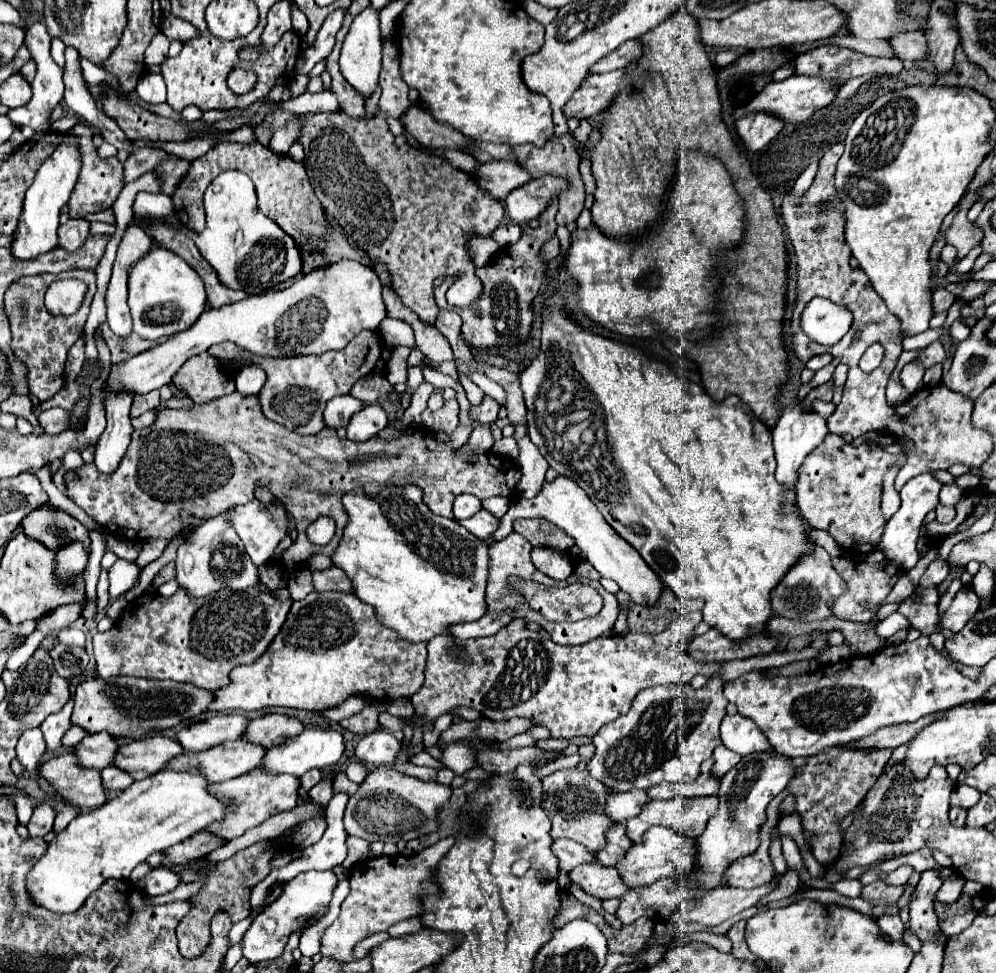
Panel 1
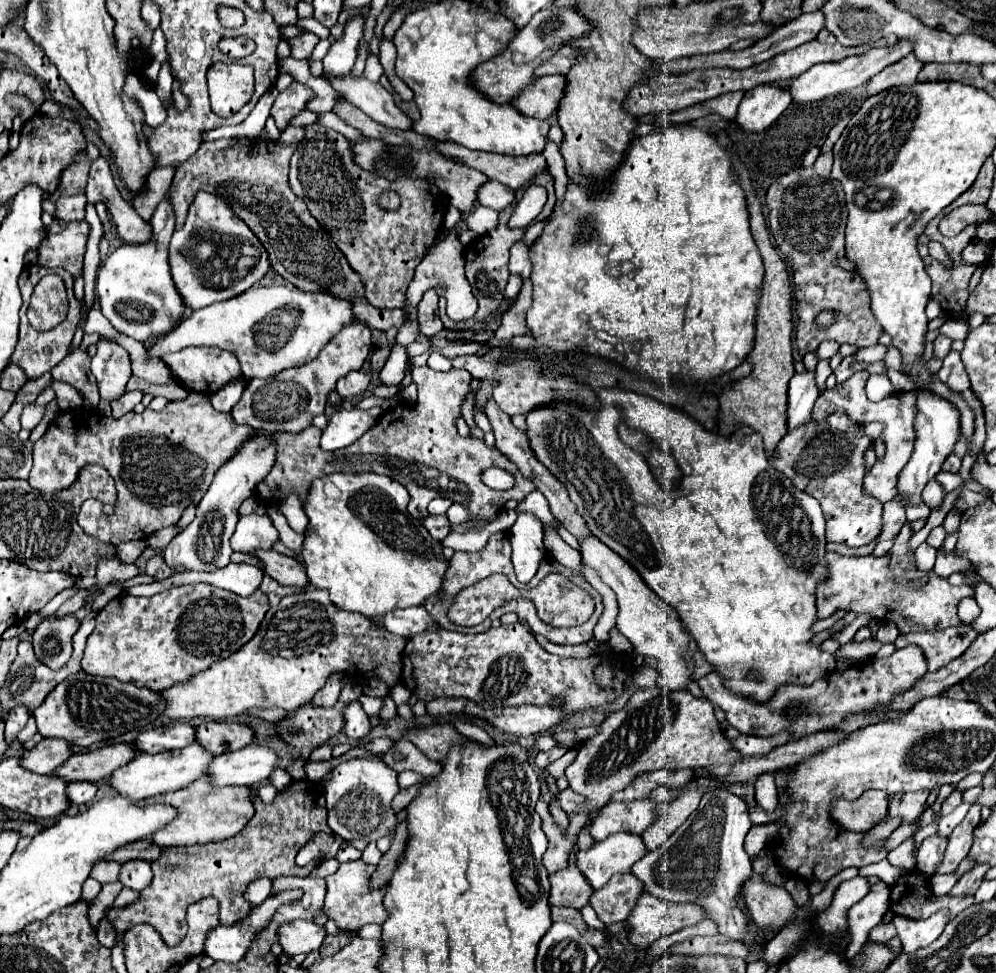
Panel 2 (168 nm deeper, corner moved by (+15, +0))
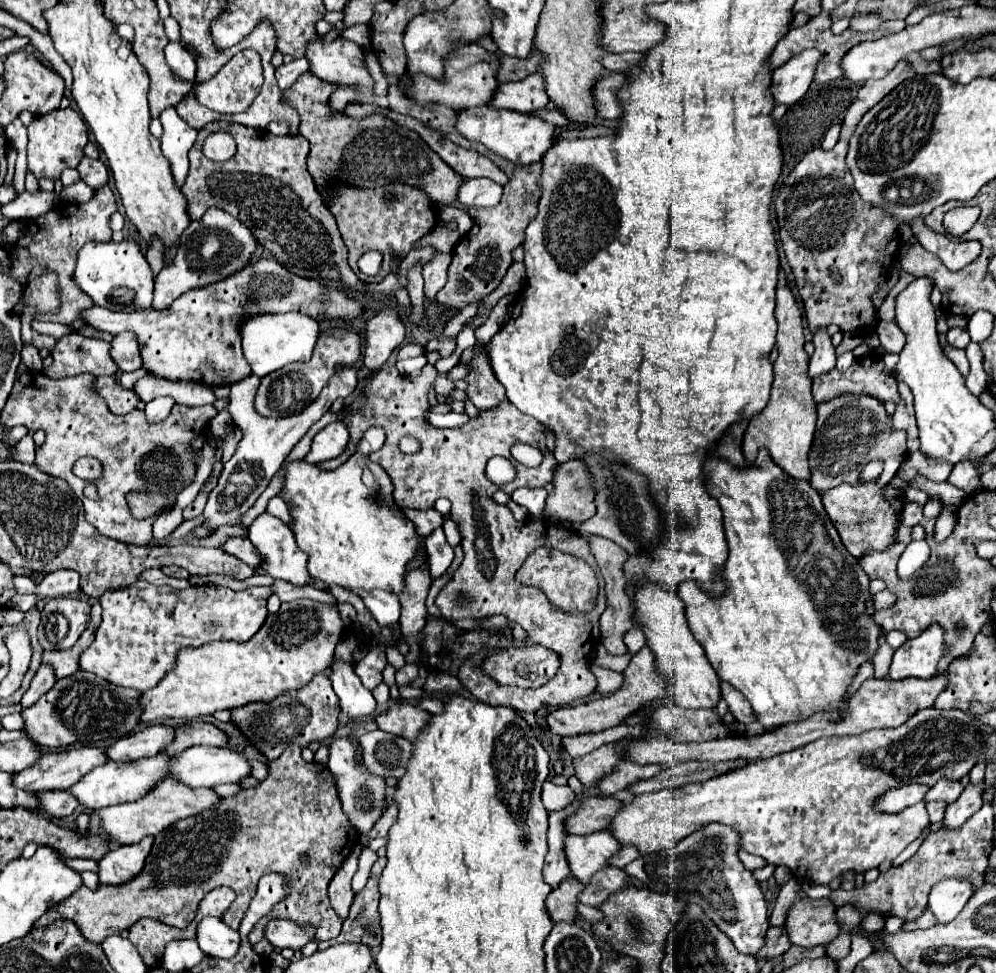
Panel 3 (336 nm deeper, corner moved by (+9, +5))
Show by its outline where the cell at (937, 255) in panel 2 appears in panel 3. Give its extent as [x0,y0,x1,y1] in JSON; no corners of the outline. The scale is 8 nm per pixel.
[911,219,980,271]

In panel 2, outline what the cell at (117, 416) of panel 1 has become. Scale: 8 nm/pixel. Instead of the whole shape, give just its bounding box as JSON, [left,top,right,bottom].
[92,338,132,398]

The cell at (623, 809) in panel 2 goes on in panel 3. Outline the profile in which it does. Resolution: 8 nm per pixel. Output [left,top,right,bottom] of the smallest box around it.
[566,797,622,835]

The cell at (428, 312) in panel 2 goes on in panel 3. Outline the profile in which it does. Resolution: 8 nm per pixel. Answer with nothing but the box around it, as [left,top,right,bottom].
[422,253,452,301]

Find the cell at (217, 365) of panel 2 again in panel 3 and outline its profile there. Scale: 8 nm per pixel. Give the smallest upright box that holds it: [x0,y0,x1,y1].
[82,259,362,385]

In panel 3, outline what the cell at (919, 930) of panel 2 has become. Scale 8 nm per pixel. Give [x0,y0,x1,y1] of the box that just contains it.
[930,879,972,923]

